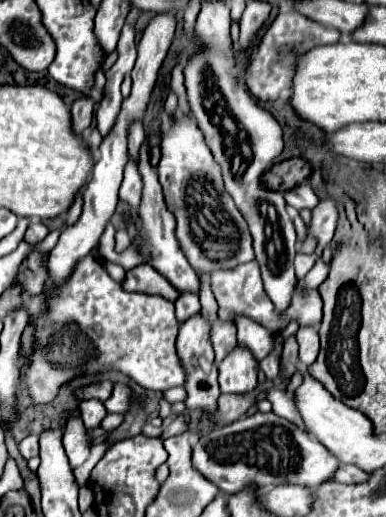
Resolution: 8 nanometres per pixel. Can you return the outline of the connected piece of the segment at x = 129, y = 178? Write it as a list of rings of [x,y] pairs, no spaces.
[[[130,158],[128,166],[126,166],[126,170],[124,170],[124,180],[122,180],[122,186],[120,186],[120,198],[122,198],[124,202],[128,202],[132,208],[138,208],[138,206],[140,206],[140,192],[142,192],[142,180],[140,180],[140,172],[138,172],[136,164],[132,162],[132,158]]]

